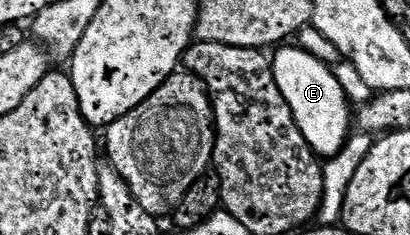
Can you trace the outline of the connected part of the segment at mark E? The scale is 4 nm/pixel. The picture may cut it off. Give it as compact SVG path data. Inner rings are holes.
M293 43L274 53L277 54L272 54L271 60L275 83L279 83L279 91L283 91L283 99L291 107L299 131L303 131L303 139L307 139L318 158L334 157L351 136L351 102L334 70Z

